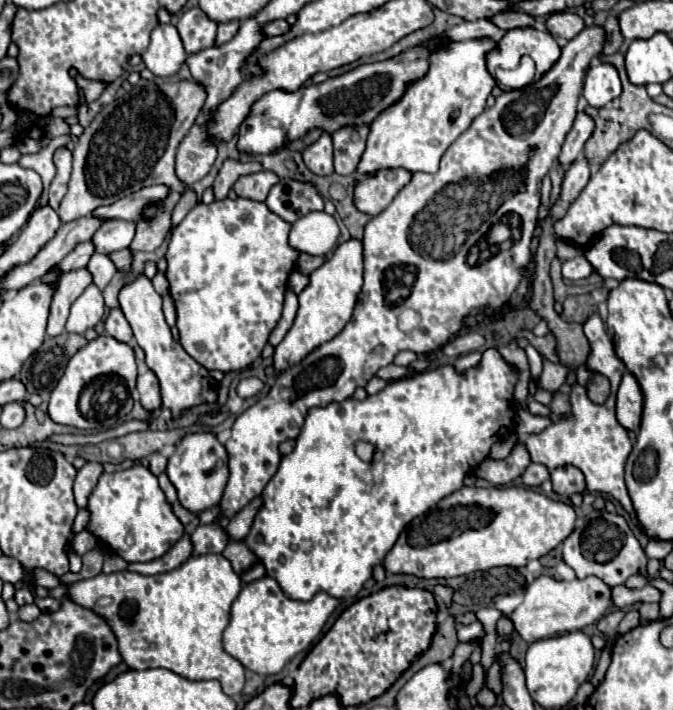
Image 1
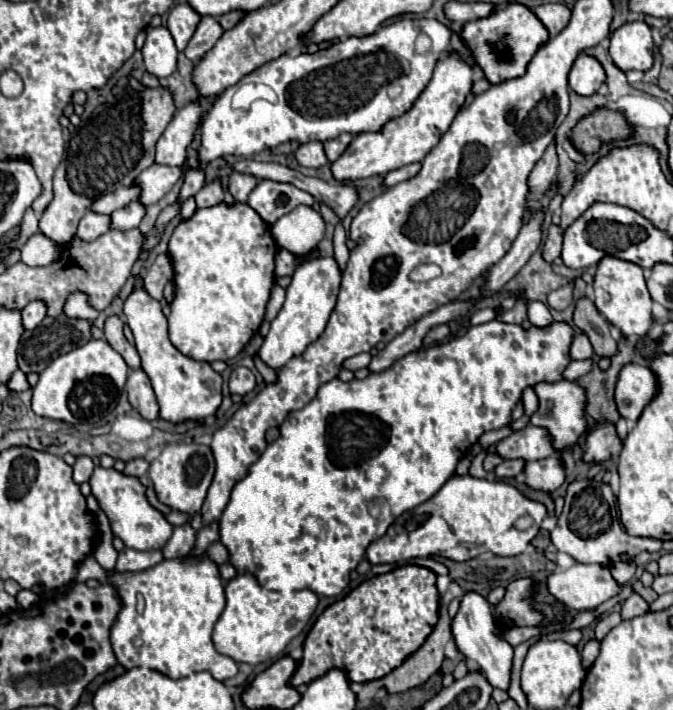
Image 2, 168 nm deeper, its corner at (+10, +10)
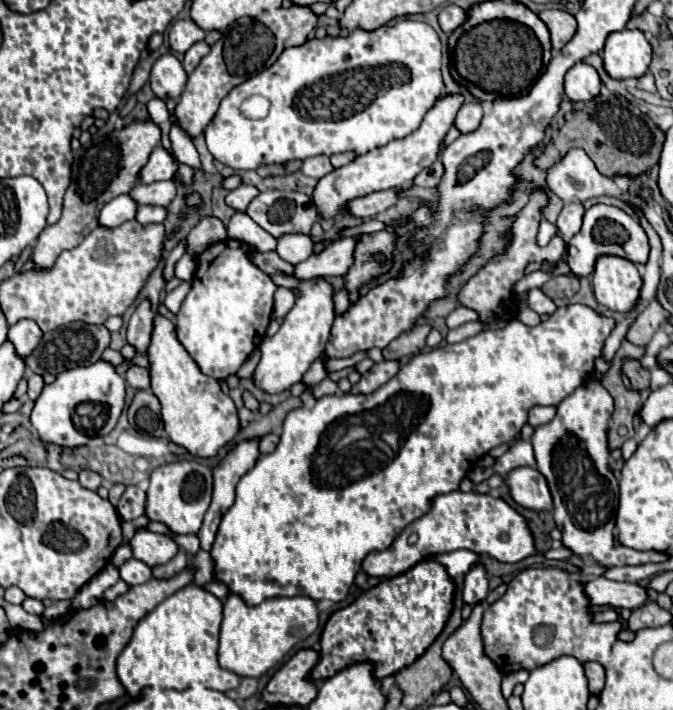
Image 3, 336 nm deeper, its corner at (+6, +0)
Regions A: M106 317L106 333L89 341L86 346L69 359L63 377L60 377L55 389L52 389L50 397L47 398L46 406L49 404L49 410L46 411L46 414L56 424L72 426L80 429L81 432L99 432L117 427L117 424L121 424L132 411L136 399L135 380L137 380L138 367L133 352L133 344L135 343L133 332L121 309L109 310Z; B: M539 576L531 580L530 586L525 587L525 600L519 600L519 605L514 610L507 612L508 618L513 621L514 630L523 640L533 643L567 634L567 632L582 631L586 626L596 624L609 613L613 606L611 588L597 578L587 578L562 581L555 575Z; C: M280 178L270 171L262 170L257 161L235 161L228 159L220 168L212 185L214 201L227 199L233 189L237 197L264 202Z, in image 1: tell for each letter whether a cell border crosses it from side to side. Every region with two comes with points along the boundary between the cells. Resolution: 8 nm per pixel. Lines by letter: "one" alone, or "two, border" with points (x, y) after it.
A: two, border (106, 334), (119, 340), (132, 345)
B: one
C: two, border (262, 170), (243, 175), (233, 185), (233, 188)

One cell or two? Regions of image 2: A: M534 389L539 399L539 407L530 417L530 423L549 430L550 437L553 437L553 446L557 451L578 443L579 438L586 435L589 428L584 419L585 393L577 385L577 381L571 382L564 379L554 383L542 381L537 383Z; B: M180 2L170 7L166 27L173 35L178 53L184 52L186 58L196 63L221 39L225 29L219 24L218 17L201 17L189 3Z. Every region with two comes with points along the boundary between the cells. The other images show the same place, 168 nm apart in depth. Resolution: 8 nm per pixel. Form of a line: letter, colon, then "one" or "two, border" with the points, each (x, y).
A: one
B: two, border (201, 17), (192, 34), (184, 51)

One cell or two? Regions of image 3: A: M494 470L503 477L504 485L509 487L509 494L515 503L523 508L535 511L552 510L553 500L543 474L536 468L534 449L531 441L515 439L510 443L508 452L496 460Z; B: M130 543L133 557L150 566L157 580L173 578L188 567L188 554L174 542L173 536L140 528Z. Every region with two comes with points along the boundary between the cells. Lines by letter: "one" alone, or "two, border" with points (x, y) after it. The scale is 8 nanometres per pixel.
A: two, border (535, 467), (529, 465), (515, 467), (504, 477)
B: two, border (180, 549), (170, 560), (164, 564), (156, 565), (152, 569)

